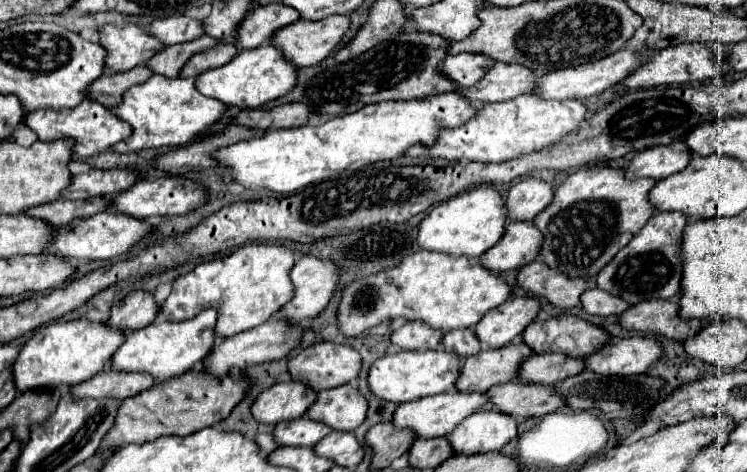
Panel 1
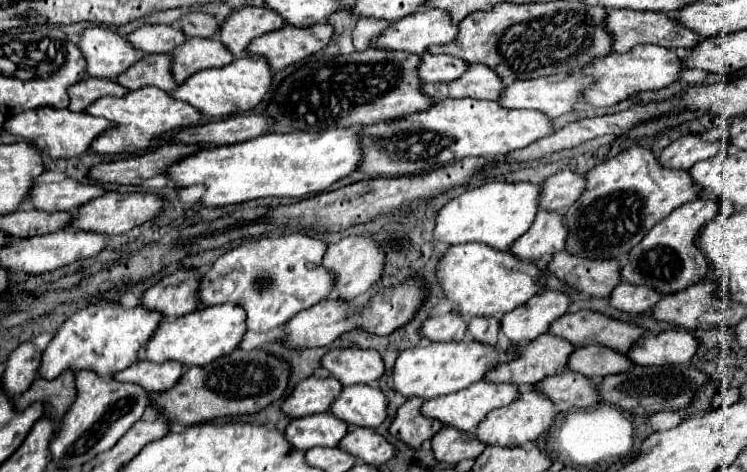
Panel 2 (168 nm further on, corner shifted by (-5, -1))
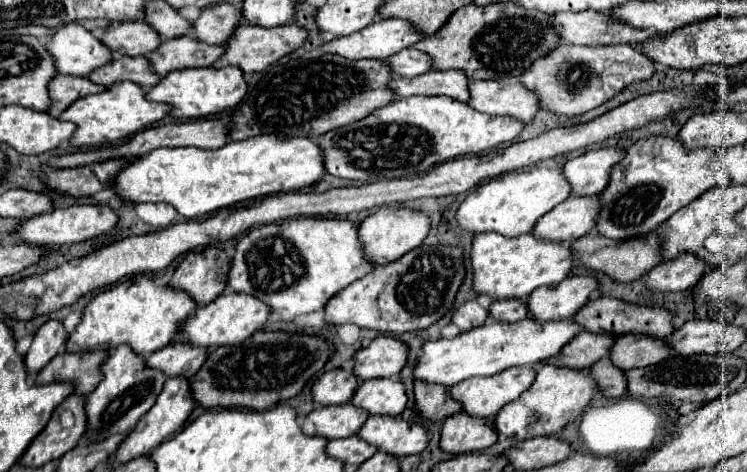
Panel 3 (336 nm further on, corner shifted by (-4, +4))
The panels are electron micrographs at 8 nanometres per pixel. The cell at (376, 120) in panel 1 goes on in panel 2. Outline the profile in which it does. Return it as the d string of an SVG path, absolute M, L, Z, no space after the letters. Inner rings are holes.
M363 127L327 129L319 133L265 133L239 145L221 145L189 155L187 159L181 159L181 163L169 167L169 177L177 187L203 183L207 193L201 197L201 203L207 207L231 205L259 197L301 199L329 189L335 181L359 169L363 161L361 129Z

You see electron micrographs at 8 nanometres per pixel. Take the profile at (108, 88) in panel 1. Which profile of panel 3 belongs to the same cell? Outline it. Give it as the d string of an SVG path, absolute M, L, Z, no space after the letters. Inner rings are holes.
M56 74L50 84L48 84L48 94L50 94L50 108L46 110L50 116L58 118L72 102L76 102L82 96L88 94L98 94L100 90L104 90L104 86L96 86L92 82L88 82L88 78L72 78L72 76L62 76Z

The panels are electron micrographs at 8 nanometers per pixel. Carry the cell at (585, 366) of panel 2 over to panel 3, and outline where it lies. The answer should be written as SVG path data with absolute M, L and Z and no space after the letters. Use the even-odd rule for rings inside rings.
M646 334L618 336L616 344L610 350L610 360L622 370L654 366L668 356L672 356L672 348L662 338Z

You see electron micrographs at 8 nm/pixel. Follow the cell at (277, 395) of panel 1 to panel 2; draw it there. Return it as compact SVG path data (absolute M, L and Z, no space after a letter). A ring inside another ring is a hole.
M309 377L295 385L289 397L281 403L281 411L289 417L305 417L313 413L329 411L337 393L341 393L341 383L333 377Z

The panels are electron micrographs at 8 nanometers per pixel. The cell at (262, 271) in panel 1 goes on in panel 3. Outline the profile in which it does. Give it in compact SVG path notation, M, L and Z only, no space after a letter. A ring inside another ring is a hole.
M292 218L278 224L252 228L240 238L236 246L236 256L232 260L232 270L228 276L228 292L246 292L268 302L268 306L272 306L272 312L286 322L294 320L300 314L322 310L332 296L372 270L372 264L366 258L358 236L358 228L360 222L340 218Z

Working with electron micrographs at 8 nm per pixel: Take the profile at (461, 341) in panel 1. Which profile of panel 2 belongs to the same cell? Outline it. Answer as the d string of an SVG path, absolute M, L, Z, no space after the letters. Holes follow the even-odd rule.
M471 319L467 331L473 337L473 341L495 345L499 333L499 319Z

